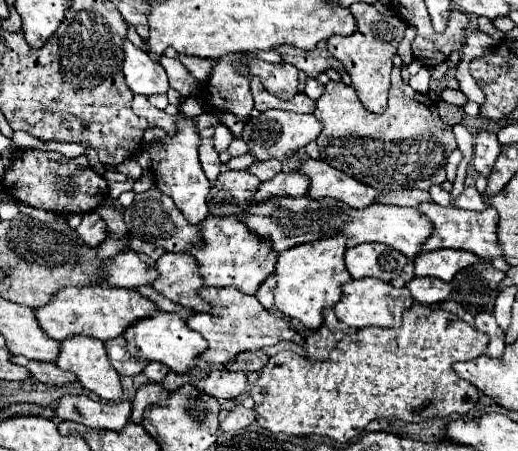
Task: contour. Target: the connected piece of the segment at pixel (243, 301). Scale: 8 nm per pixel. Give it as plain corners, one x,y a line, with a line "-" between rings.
202,287
200,297
204,297
212,305
212,311
206,315
194,313
188,319
188,327
196,329
208,341
208,351
200,355
200,359
208,363
228,363
244,351
258,351
276,345
278,341
294,341
298,345
304,343
304,337
288,325
288,319
284,315
264,309
256,297
244,295
234,287

